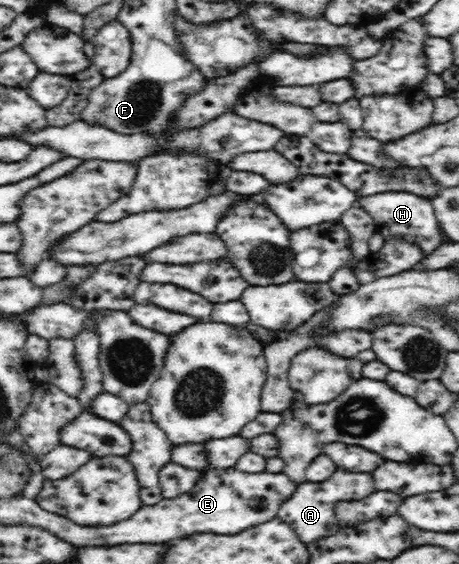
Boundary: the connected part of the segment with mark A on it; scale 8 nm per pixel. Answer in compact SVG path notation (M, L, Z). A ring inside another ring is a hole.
M337 469L327 481L323 483L303 482L295 495L291 495L291 499L287 503L283 503L278 511L278 517L291 526L291 529L299 536L304 543L311 543L323 537L329 537L337 533L341 527L337 525L335 512L333 511L333 503L335 501L353 501L353 499L363 499L367 495L371 495L375 491L373 487L373 477L371 473L349 473L345 469Z

